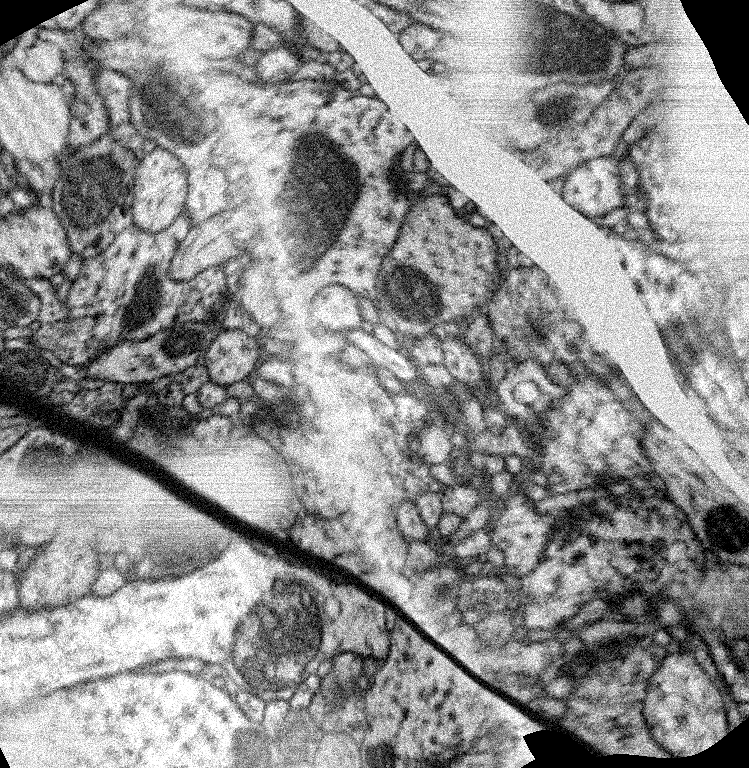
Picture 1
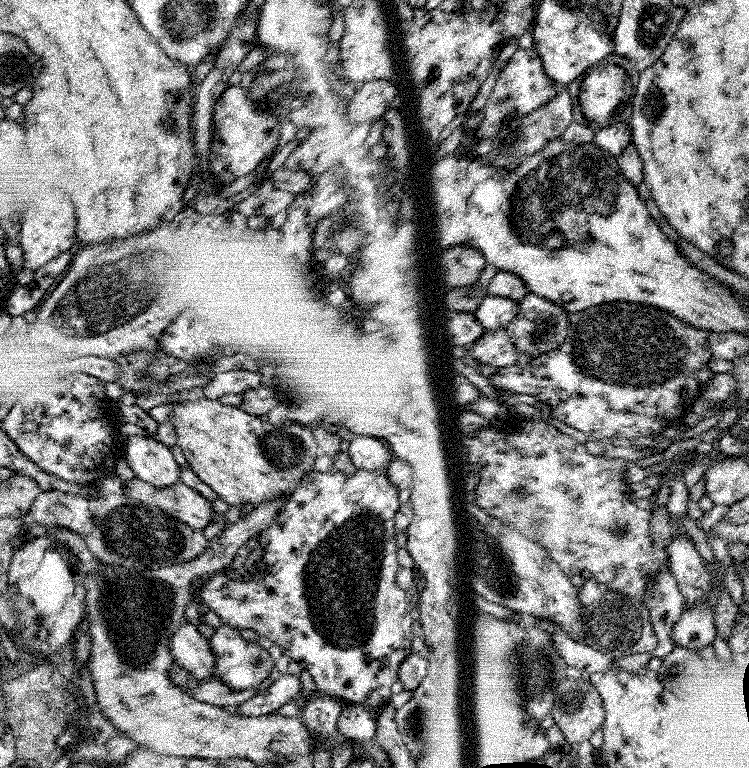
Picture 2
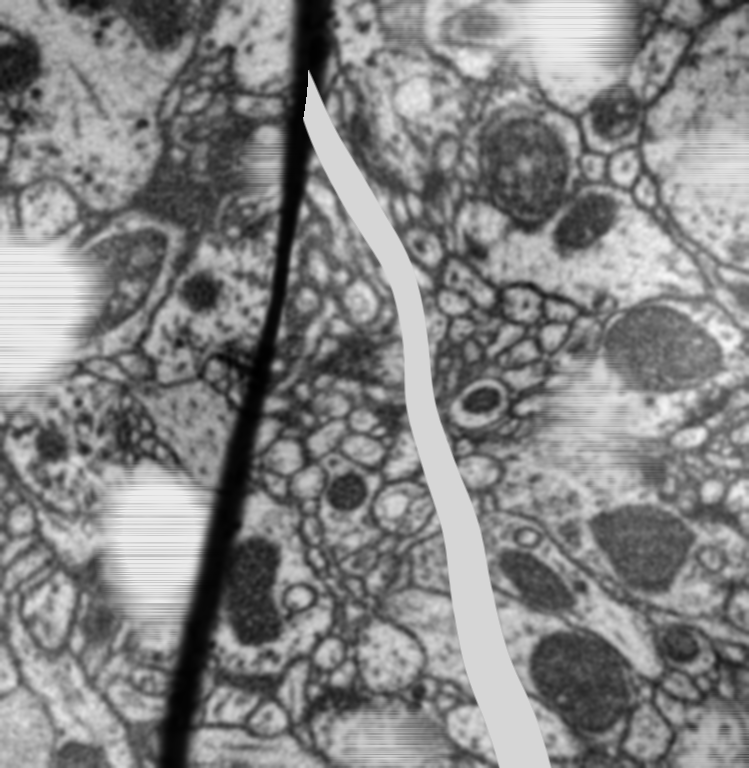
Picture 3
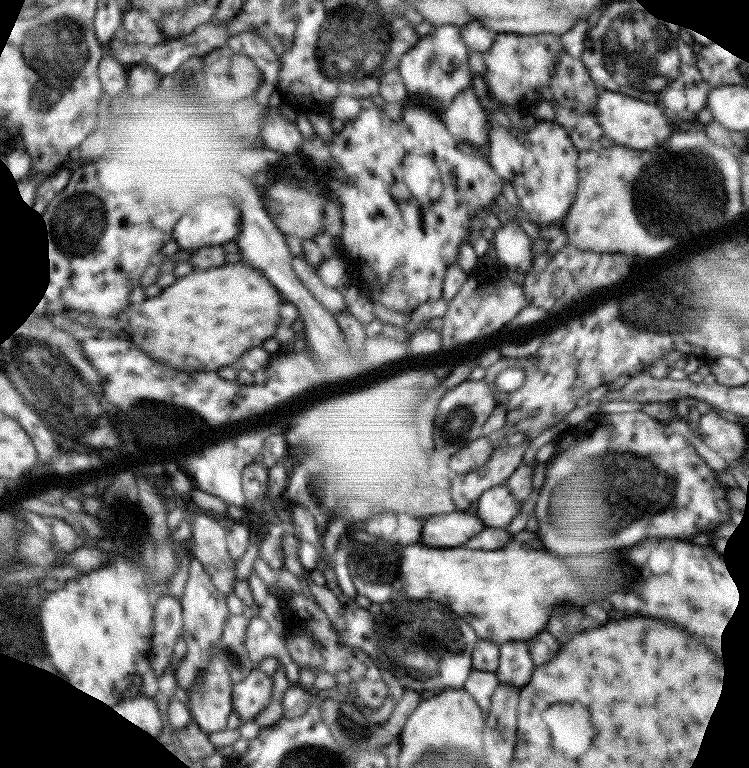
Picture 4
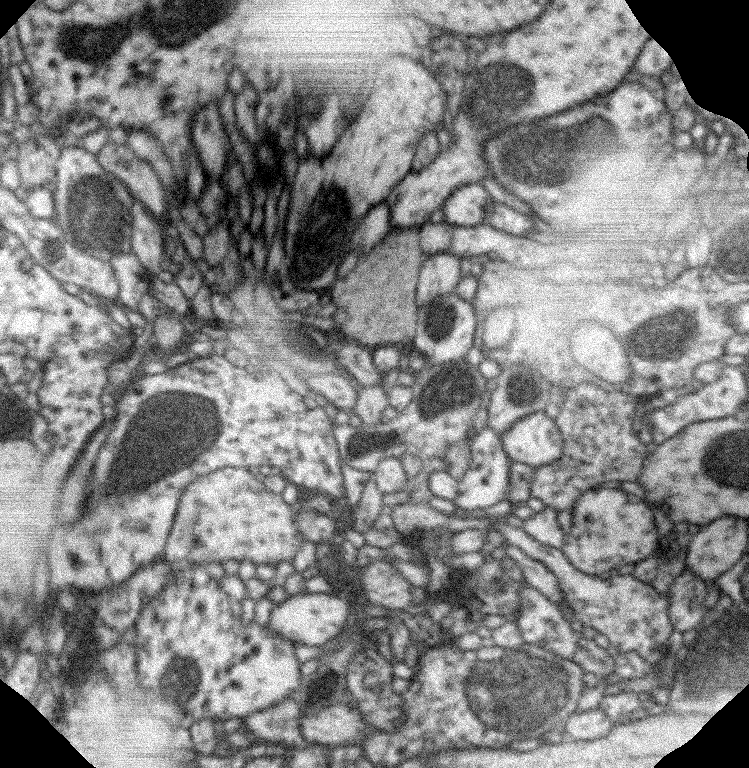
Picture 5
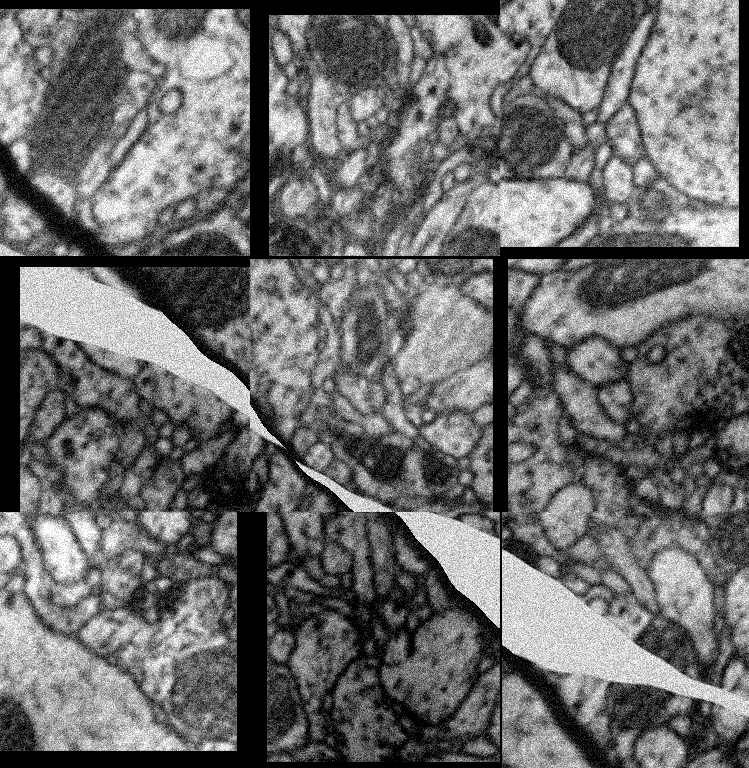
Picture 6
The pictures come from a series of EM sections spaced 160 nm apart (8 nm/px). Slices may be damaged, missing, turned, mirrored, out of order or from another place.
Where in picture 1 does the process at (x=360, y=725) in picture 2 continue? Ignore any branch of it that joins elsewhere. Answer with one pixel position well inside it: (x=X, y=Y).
(x=276, y=65)

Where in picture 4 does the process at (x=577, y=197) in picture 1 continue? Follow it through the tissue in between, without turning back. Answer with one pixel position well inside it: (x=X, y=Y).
(x=213, y=221)

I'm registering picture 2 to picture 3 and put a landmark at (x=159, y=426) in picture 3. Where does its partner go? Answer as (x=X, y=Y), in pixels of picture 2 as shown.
(x=160, y=422)

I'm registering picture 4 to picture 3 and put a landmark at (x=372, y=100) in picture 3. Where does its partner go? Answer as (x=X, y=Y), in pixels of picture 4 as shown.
(x=292, y=641)

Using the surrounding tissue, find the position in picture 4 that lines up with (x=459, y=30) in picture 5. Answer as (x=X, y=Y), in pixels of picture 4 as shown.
(x=590, y=634)

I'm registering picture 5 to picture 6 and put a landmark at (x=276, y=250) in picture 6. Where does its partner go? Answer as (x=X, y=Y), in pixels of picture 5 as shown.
(x=189, y=382)

